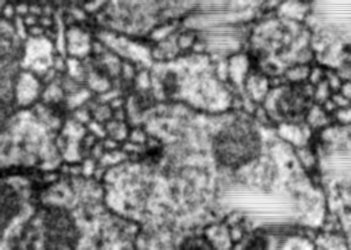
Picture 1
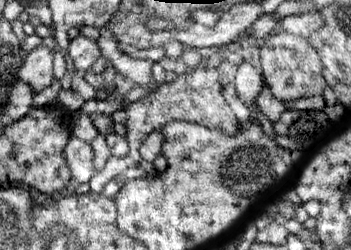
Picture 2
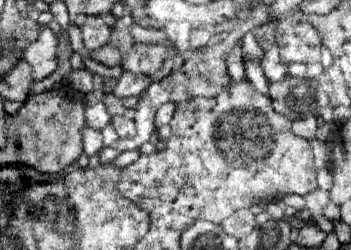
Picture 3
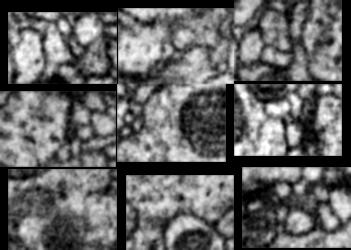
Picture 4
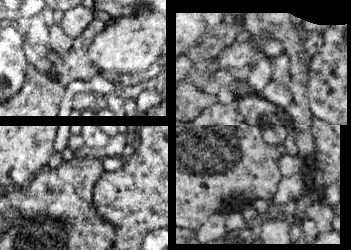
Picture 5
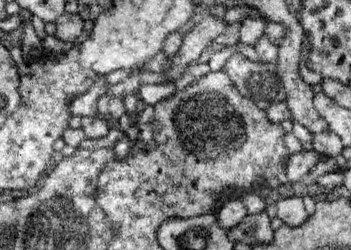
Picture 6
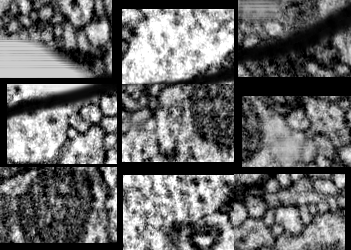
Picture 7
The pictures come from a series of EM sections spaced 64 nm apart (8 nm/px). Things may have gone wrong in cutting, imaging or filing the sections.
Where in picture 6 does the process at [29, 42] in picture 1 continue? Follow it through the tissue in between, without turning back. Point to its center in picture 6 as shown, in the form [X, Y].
[1, 98]

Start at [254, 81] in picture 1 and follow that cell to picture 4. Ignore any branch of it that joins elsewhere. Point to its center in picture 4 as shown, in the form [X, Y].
[250, 49]

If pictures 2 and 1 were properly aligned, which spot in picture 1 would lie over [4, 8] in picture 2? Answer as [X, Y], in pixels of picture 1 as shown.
[0, 0]

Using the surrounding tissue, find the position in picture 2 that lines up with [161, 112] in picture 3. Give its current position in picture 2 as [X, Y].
[154, 134]

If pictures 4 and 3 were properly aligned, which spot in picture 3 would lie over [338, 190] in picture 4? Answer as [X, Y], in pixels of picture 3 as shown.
[350, 198]

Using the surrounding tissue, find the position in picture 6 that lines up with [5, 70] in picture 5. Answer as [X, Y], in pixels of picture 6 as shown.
[2, 85]

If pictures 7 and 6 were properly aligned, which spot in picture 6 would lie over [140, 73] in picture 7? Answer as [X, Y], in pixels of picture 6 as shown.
[104, 49]

